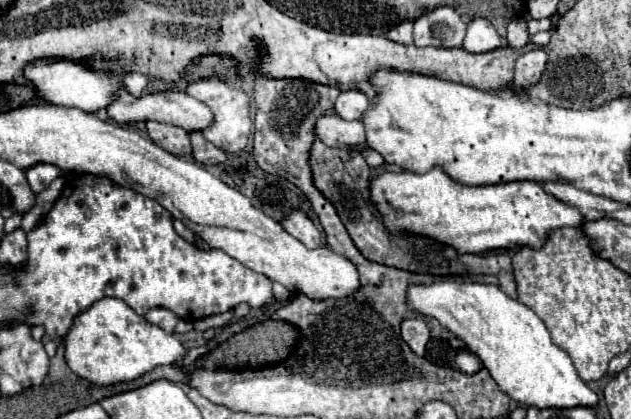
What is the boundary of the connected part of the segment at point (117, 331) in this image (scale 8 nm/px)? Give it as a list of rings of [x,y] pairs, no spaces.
[[[100,298],[90,308],[76,314],[64,336],[64,348],[64,356],[72,372],[100,386],[136,380],[154,366],[174,364],[184,356],[184,352],[188,352],[174,334],[166,334],[158,326],[146,322],[144,316],[136,314],[118,298]]]

